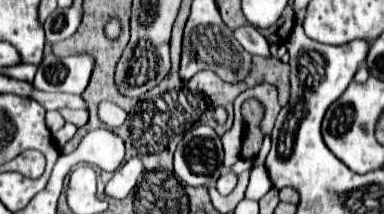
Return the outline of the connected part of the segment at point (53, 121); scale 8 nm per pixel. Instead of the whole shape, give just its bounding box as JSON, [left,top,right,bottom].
[45,111,65,133]

